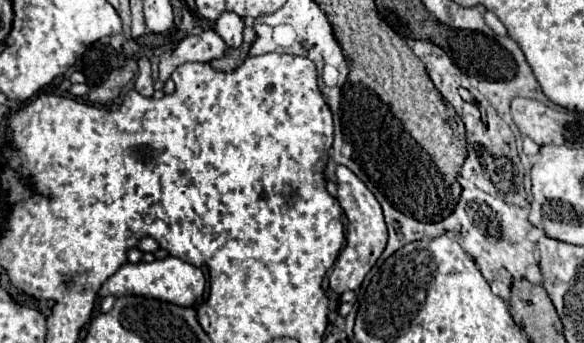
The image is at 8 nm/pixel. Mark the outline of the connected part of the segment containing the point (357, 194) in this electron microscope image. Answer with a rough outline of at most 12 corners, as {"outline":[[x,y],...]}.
{"outline":[[336,167],[346,247],[330,289],[356,291],[388,233],[380,203],[348,167]]}

